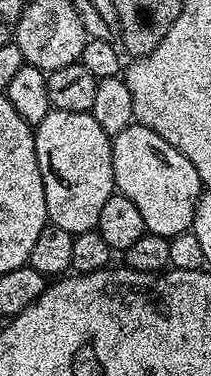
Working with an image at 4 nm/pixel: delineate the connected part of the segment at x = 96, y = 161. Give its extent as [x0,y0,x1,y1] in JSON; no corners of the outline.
[34,108,116,234]

